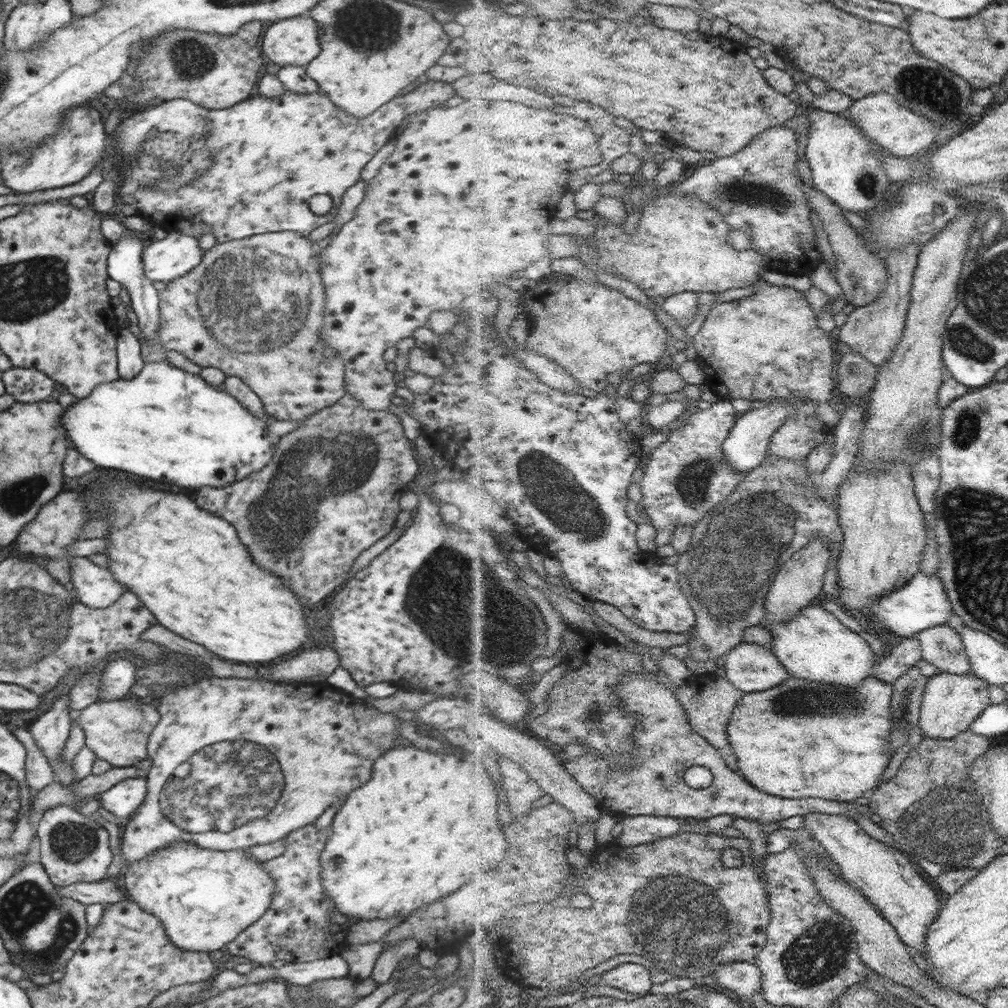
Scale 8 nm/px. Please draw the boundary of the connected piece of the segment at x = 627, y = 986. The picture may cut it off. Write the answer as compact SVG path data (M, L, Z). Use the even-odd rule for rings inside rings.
M628 962L602 975L601 984L619 988L634 994L647 995L654 986L653 971L642 964Z

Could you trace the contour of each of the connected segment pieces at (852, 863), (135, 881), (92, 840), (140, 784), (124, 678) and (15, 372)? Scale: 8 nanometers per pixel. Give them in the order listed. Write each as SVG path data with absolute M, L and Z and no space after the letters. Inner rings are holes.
M811 812L805 817L805 828L827 848L828 855L840 865L843 876L857 886L895 924L904 942L916 953L921 964L927 958L927 932L938 918L940 904L934 888L916 872L914 860L898 846L888 846L872 838L855 819L848 815Z
M175 842L174 844L169 844L166 848L161 848L160 851L152 853L146 859L132 863L128 867L126 874L124 874L124 888L132 902L138 904L146 912L151 912L160 920L172 944L175 944L182 950L211 953L213 950L218 950L222 946L226 946L229 942L232 942L240 932L248 928L251 924L254 924L268 910L273 894L275 893L275 878L270 876L269 872L264 869L263 862L254 861L252 857L248 857L246 849L240 852L238 850L214 851L209 848L202 848L192 842Z
M60 805L48 809L38 822L36 837L40 840L40 864L54 886L65 887L107 878L106 872L115 861L108 843L108 831L100 822L78 813L74 805Z
M130 778L112 786L104 792L98 799L108 812L114 814L119 819L128 818L134 814L146 799L145 778Z
M113 658L103 670L100 701L122 699L136 682L135 664L130 658Z
M12 367L4 370L1 378L5 393L14 396L16 402L44 401L54 392L54 381L35 368Z

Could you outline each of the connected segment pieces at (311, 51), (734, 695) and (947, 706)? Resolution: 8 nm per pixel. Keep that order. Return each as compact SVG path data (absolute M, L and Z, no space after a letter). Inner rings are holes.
M312 17L279 20L262 38L262 52L281 67L306 67L320 51L319 24Z
M718 673L706 675L693 675L683 686L674 687L675 693L680 697L682 704L687 708L692 728L718 749L731 746L728 736L729 721L732 721L738 705L744 700L746 692L738 688L729 678Z
M940 671L928 679L923 695L919 726L924 739L952 739L963 734L979 719L982 711L991 704L989 684L974 673L963 675Z

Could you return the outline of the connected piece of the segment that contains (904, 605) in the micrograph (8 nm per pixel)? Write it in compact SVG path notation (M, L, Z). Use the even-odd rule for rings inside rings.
M939 570L935 573L919 571L904 588L879 600L867 616L872 622L878 621L886 628L906 638L915 637L917 633L926 628L956 621L955 609L952 608L951 599Z

